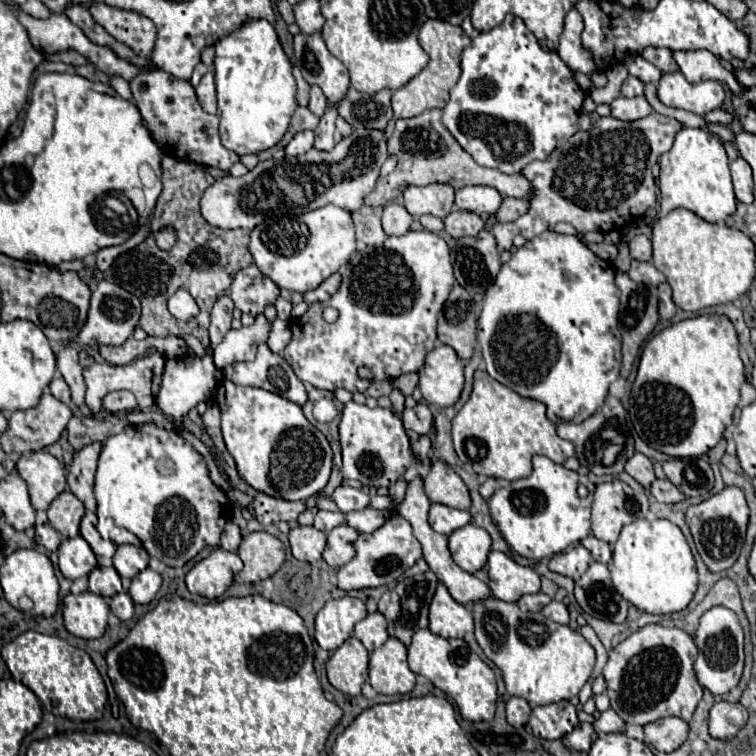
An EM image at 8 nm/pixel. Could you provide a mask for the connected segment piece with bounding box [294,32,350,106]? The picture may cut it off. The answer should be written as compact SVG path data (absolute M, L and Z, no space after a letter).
M298 32L294 36L294 66L300 68L308 84L318 84L324 90L328 102L338 106L338 100L350 86L350 76L344 64L328 52L320 32Z

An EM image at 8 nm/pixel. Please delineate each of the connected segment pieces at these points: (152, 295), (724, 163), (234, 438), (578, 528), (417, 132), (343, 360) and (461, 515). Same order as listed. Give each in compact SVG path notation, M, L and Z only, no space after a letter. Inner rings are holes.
M176 156L162 158L162 184L164 190L158 198L150 232L158 232L164 226L174 226L178 234L178 242L172 250L164 252L156 246L154 238L148 236L130 252L124 252L116 258L114 280L128 292L132 292L142 304L142 316L138 326L144 328L150 336L180 336L180 334L194 334L204 348L210 348L208 340L208 326L210 326L210 308L218 296L222 296L230 284L234 274L240 268L246 268L252 262L248 242L250 232L236 228L236 230L222 230L208 224L200 214L200 198L208 186L216 180L204 166L194 162L178 160ZM178 288L186 288L192 298L196 300L200 314L192 322L176 320L166 312L166 300Z
M684 126L676 134L672 148L660 156L660 212L668 214L676 208L686 208L706 222L724 222L736 210L729 163L718 136Z
M230 380L218 382L214 402L222 412L226 448L236 460L238 474L252 488L284 500L306 500L326 486L332 470L332 448L326 436L306 420L298 404L268 390L238 386Z
M534 456L530 476L514 480L506 488L494 492L490 498L490 514L514 552L528 560L542 560L588 536L592 496L594 484L588 476L580 476L578 472L568 470L546 456ZM580 484L588 488L586 498L580 498L576 492Z
M426 110L420 116L396 120L394 134L388 140L388 146L390 146L388 150L390 154L398 154L398 166L392 174L378 178L374 190L364 200L366 204L384 206L396 200L406 186L432 184L434 180L442 180L444 184L454 184L456 190L464 186L472 186L472 184L484 184L484 186L496 188L502 196L530 200L530 194L534 188L524 174L504 174L504 172L474 164L472 156L468 152L462 152L462 146L454 140L454 136L450 136L450 132L446 132L440 118L442 118L440 110Z
M428 230L406 232L404 236L388 236L384 244L356 252L350 266L342 272L342 288L328 302L318 302L308 312L292 320L292 342L284 350L284 360L292 366L302 382L322 390L346 388L350 392L366 392L368 380L358 378L358 368L368 366L376 380L398 378L406 372L418 372L424 366L424 356L436 346L436 320L452 290L454 274L450 262L450 248L442 236ZM332 306L338 310L338 320L328 324L322 318L322 310Z
M432 504L430 506L430 526L438 534L450 536L454 530L466 526L472 522L472 516L468 510L456 510L444 504Z

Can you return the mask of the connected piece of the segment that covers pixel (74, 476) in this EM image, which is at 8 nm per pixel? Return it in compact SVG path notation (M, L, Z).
M94 442L74 452L74 460L66 476L70 492L76 498L80 498L84 508L90 512L96 510L96 498L94 498L92 488L94 488L94 474L96 474L96 462L98 462L100 450L102 450L102 442Z

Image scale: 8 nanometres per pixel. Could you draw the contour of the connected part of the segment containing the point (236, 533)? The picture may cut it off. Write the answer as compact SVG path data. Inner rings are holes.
M228 522L224 532L222 532L222 540L220 540L220 546L228 552L238 552L238 546L240 546L240 540L242 540L242 534L240 534L240 528L234 524L234 522Z

